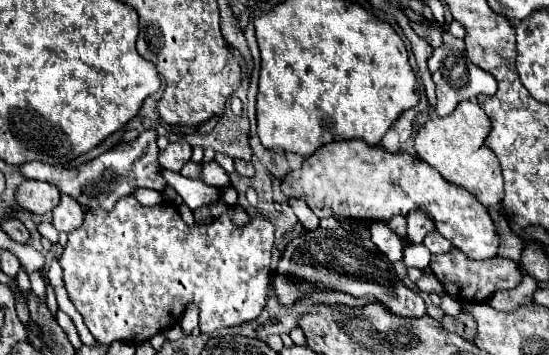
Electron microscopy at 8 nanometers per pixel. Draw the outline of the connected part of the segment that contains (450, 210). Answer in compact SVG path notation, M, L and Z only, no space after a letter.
M363 141L323 145L303 161L301 169L281 179L281 191L287 197L305 199L317 217L345 215L361 221L387 221L393 215L423 209L433 217L437 233L471 259L495 257L501 245L499 229L489 211L467 189L445 181L427 163L407 153L387 153L381 145L371 147Z

